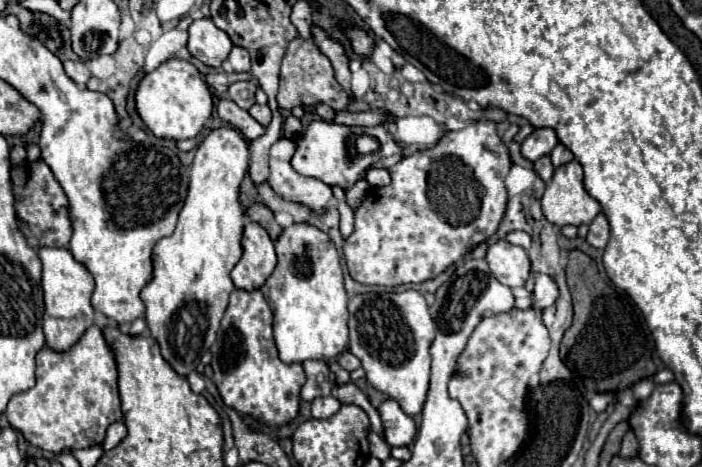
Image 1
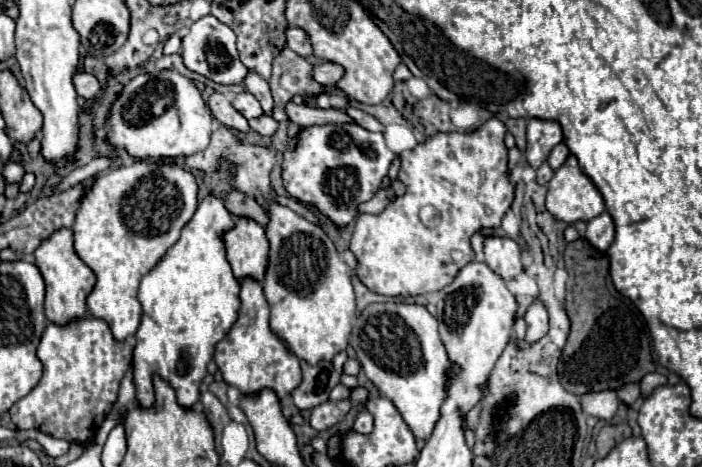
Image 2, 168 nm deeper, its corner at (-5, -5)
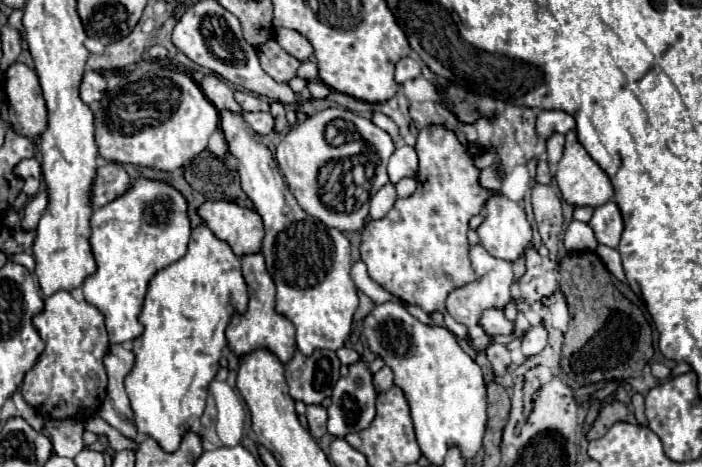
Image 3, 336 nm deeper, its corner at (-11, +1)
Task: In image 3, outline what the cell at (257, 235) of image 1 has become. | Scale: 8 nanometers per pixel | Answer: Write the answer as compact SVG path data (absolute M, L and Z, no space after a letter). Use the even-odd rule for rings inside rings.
M206 201L198 213L210 231L232 247L236 257L262 251L264 227L254 209L244 209L230 201Z

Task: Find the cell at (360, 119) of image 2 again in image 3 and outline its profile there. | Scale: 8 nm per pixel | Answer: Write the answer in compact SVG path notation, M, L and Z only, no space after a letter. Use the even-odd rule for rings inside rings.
M372 113L372 123L374 125L378 125L380 129L384 129L386 133L390 133L390 137L398 143L400 141L400 133L398 133L398 125L390 119L390 117L386 117L384 113Z

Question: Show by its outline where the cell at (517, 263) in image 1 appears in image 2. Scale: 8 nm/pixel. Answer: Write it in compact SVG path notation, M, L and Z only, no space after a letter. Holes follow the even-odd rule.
M486 237L484 239L484 261L502 279L512 279L522 273L520 247L510 237Z

